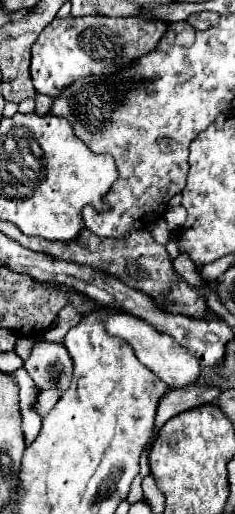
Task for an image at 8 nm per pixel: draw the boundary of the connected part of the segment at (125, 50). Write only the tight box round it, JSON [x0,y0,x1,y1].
[31,16,167,96]

